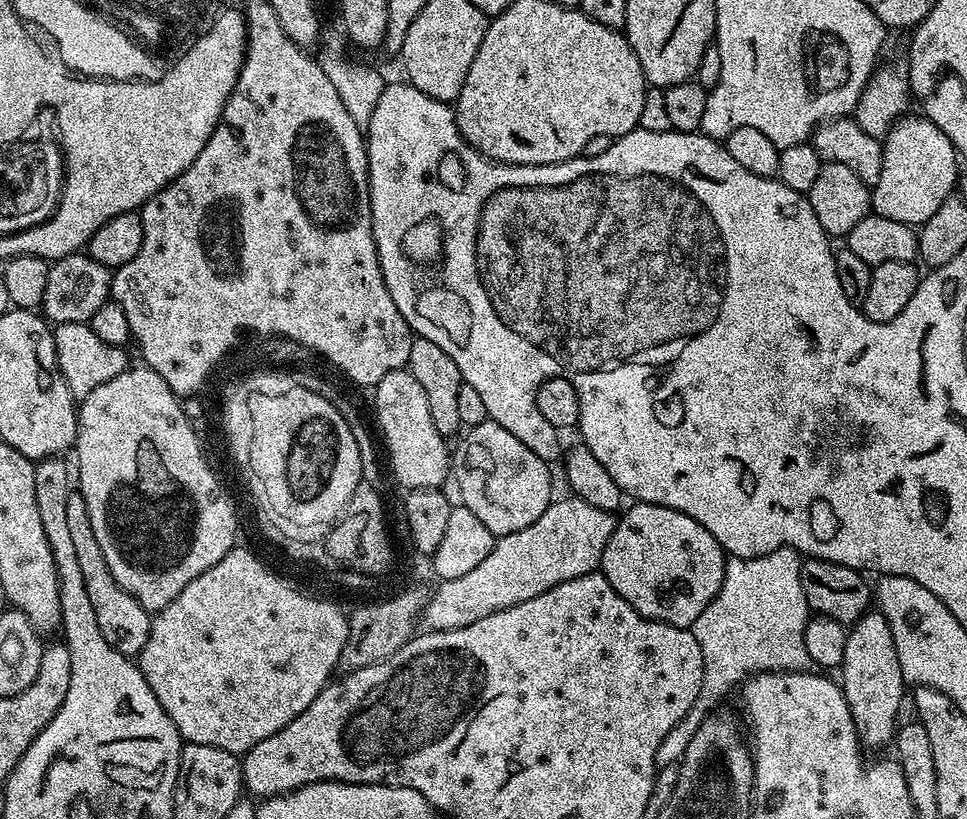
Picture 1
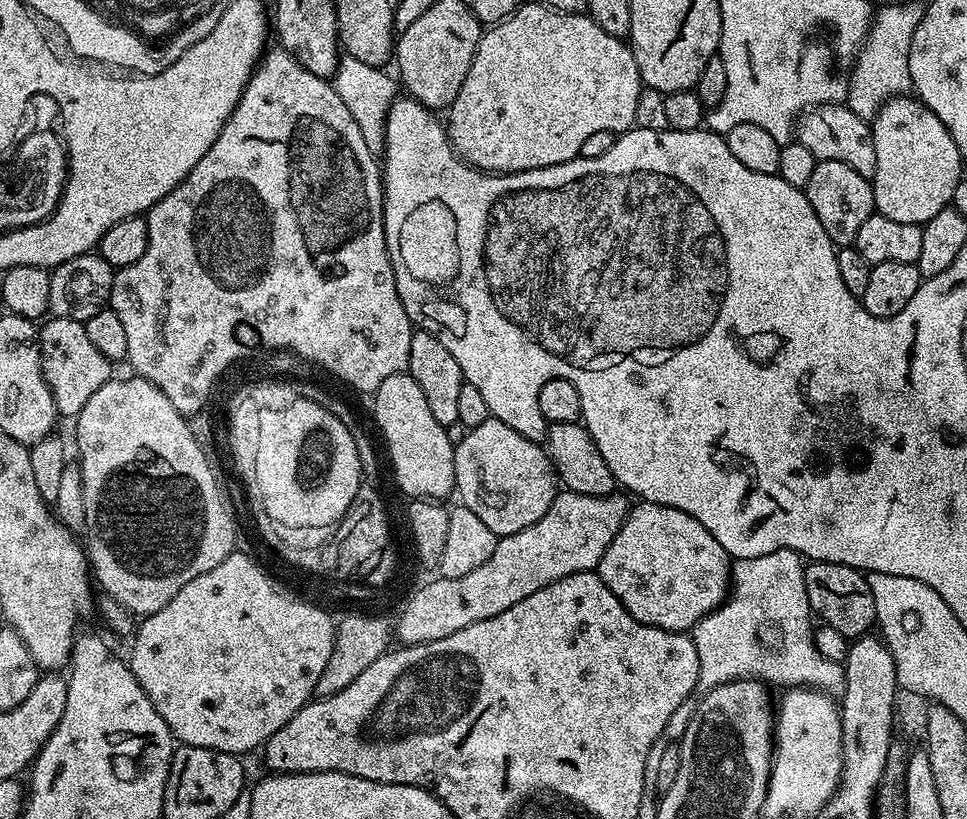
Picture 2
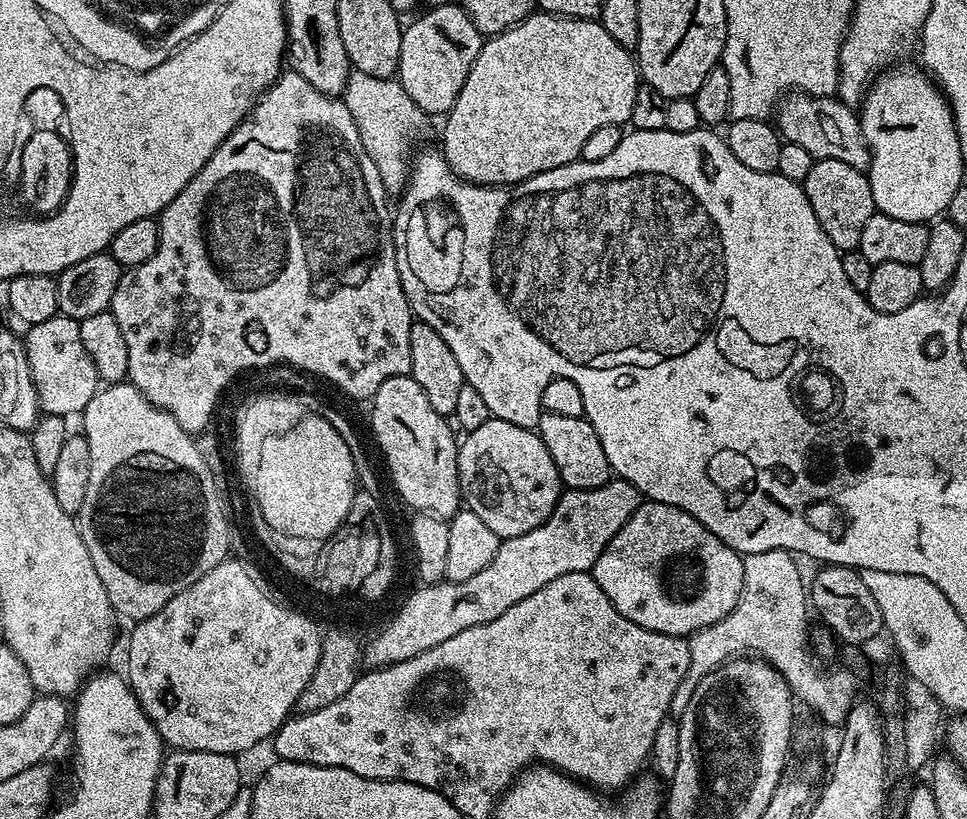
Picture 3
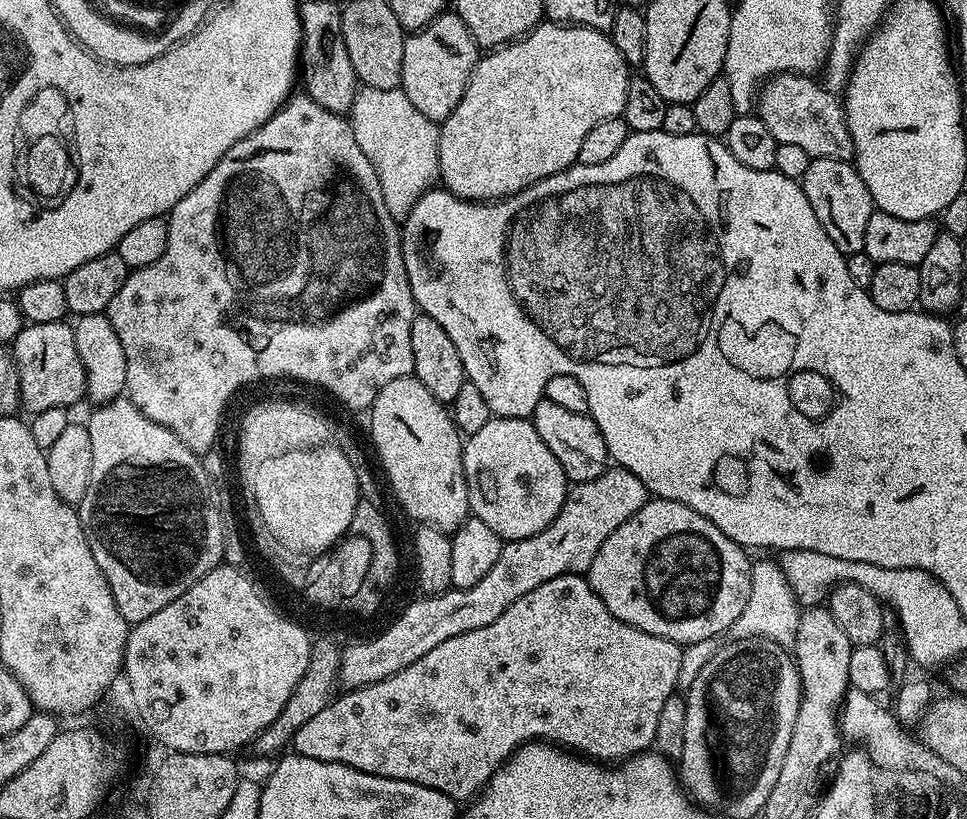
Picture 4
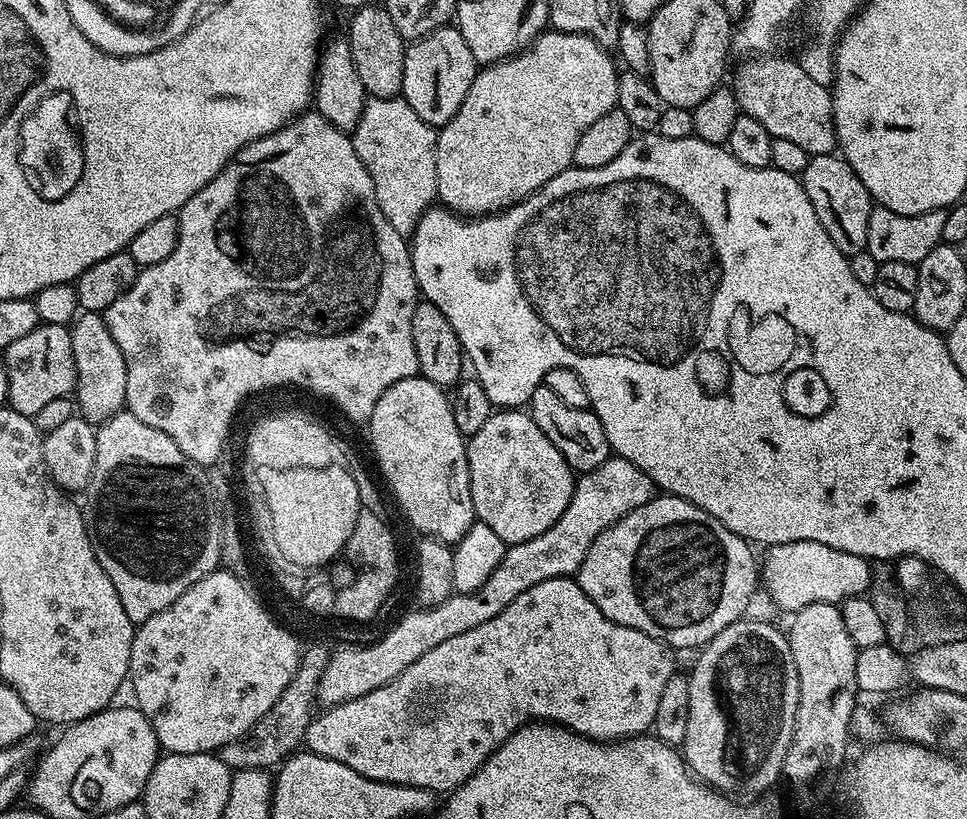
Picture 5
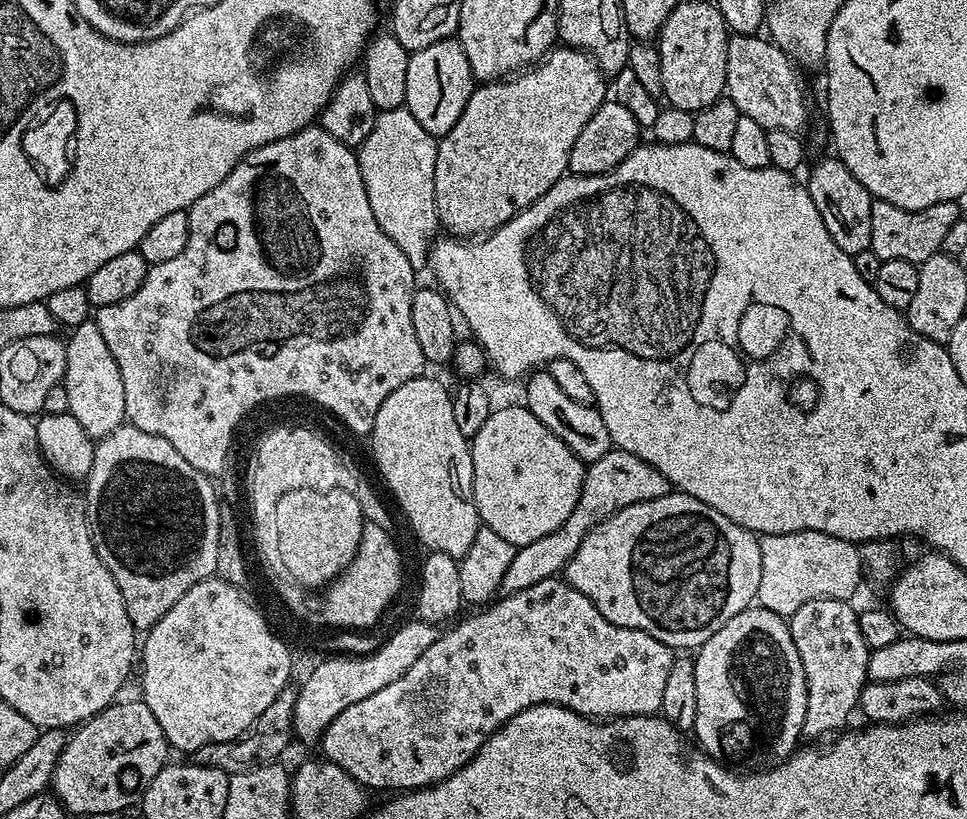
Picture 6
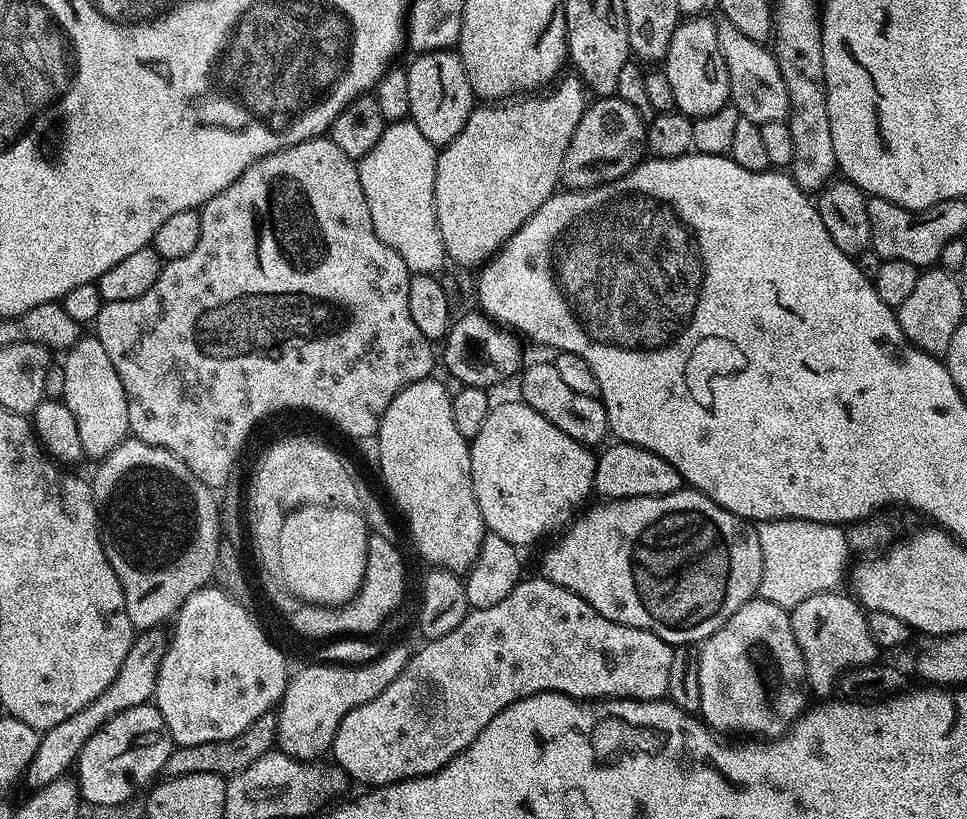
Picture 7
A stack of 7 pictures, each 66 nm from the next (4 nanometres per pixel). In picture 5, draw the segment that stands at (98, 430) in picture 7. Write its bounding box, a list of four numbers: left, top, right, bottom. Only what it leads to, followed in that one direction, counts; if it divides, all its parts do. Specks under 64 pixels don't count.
[70,311,126,422]

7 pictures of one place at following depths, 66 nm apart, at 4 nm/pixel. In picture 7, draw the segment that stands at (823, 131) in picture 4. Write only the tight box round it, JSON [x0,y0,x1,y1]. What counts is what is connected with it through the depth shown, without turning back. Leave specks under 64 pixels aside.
[716,17,789,125]

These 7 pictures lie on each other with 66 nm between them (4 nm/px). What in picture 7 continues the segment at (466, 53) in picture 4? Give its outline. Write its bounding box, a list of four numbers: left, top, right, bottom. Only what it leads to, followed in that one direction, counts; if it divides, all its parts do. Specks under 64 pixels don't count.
[406,50,474,146]

